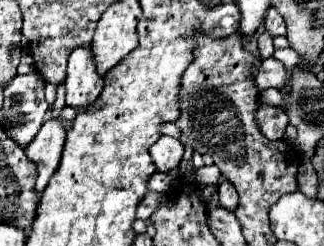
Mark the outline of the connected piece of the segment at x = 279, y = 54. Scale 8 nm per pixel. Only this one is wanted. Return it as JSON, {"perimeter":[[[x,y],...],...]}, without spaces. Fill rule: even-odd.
{"perimeter":[[[284,48],[284,50],[276,50],[274,58],[280,60],[288,70],[294,70],[298,66],[298,54],[292,48]]]}

